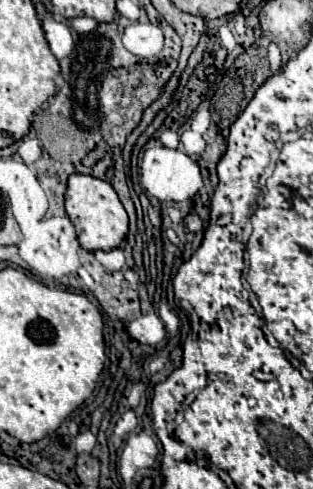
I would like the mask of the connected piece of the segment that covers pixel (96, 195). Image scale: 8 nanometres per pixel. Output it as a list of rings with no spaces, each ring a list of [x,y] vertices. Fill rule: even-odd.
[[[70,174],[66,188],[66,214],[72,220],[80,246],[84,250],[112,250],[128,234],[128,214],[108,180],[90,174]]]

